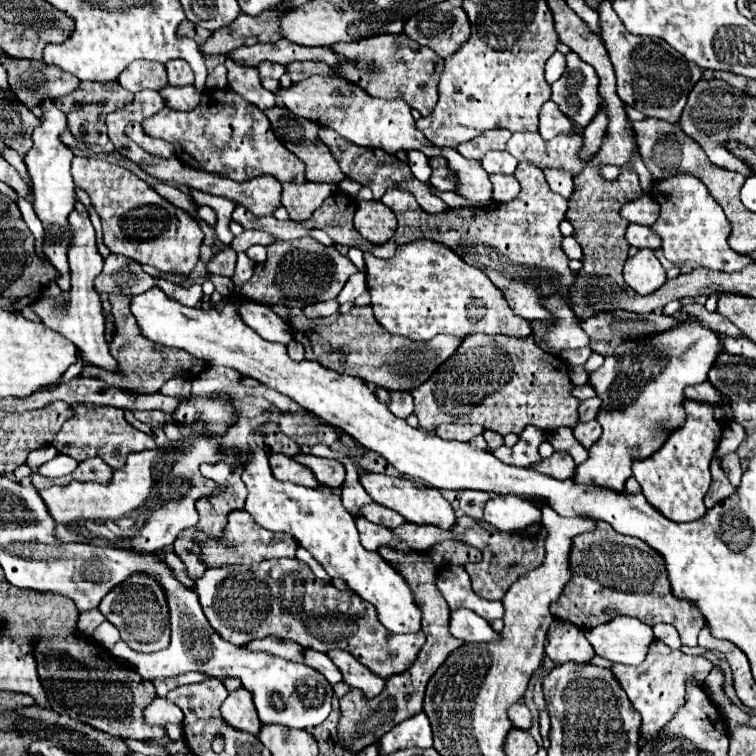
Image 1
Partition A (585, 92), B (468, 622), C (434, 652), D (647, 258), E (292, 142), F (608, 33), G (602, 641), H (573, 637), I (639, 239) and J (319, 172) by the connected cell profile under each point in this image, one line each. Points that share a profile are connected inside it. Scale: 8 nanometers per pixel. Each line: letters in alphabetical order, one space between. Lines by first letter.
A
B
C
D
E J
F
G
H
I

